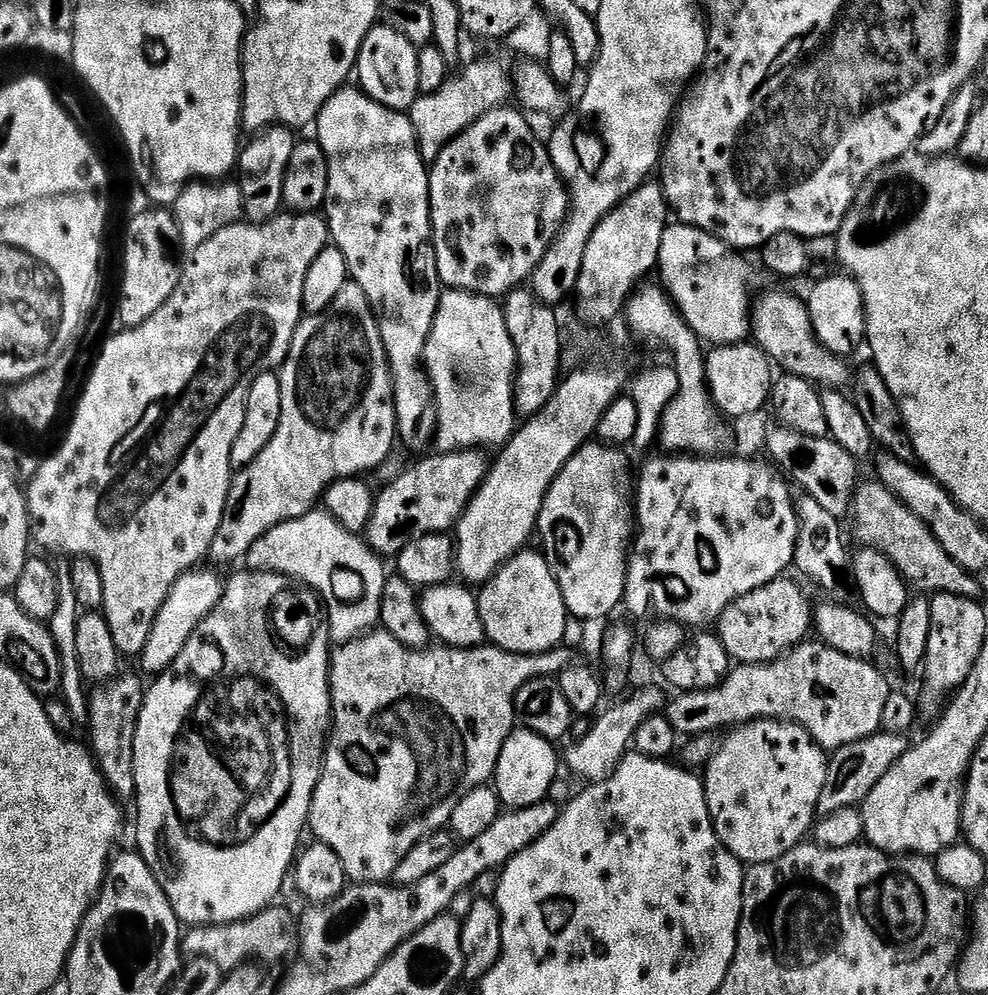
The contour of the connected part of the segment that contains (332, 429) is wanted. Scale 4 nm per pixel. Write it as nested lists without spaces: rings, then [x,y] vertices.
[[[349,282],[346,286],[342,286],[342,290],[338,290],[338,298],[334,298],[334,302],[330,302],[330,306],[326,310],[322,310],[313,316],[305,315],[301,319],[300,324],[296,327],[296,333],[292,339],[292,345],[288,351],[288,356],[284,359],[283,364],[278,369],[280,378],[280,385],[282,386],[282,419],[278,422],[278,430],[274,434],[274,438],[270,438],[270,446],[266,446],[266,450],[262,450],[262,454],[258,454],[258,458],[254,458],[254,462],[250,462],[250,466],[239,469],[232,477],[232,485],[228,491],[228,501],[226,502],[226,510],[222,514],[222,522],[218,526],[218,534],[214,534],[214,542],[212,543],[212,551],[210,553],[210,560],[216,564],[232,564],[235,560],[243,561],[247,557],[250,546],[254,546],[254,542],[258,542],[258,538],[262,538],[262,534],[266,534],[266,530],[270,530],[274,526],[278,526],[282,522],[290,522],[294,518],[302,518],[307,512],[313,511],[323,501],[324,492],[334,482],[345,480],[351,476],[359,477],[361,474],[368,474],[364,472],[372,472],[379,464],[384,464],[388,460],[388,455],[392,452],[392,447],[397,447],[398,437],[396,434],[396,407],[394,406],[394,386],[392,385],[392,367],[388,361],[386,354],[386,346],[382,342],[382,334],[380,333],[380,324],[376,320],[376,311],[370,306],[370,302],[366,298],[366,290],[362,290],[362,286],[358,286],[355,282]]]

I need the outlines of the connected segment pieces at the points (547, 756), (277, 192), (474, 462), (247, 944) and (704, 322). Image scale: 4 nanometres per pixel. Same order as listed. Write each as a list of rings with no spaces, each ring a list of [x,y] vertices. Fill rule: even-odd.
[[[525,728],[513,729],[507,736],[492,779],[492,786],[505,809],[529,808],[543,803],[549,797],[547,794],[562,766],[561,755],[555,748],[557,747],[553,741]]]
[[[273,126],[253,135],[252,141],[241,147],[238,157],[238,183],[244,199],[244,215],[253,224],[264,224],[275,216],[281,215],[284,208],[282,186],[286,182],[286,166],[290,166],[290,154],[294,154],[294,146],[298,136],[291,128]]]
[[[461,450],[432,455],[428,454],[417,459],[420,461],[413,468],[406,469],[401,476],[394,477],[384,489],[379,489],[366,533],[368,545],[372,547],[377,556],[395,558],[414,538],[422,538],[426,534],[435,532],[451,533],[459,524],[462,513],[468,509],[472,496],[480,489],[480,483],[488,476],[490,460],[489,457],[484,457],[487,455],[483,451]]]
[[[269,906],[254,916],[235,920],[232,924],[201,924],[189,927],[182,936],[183,951],[192,958],[201,956],[210,958],[210,962],[218,962],[225,974],[249,962],[259,961],[264,966],[280,963],[283,965],[297,951],[300,930],[297,917],[292,917],[290,909],[276,907]]]
[[[679,222],[669,223],[668,229],[662,234],[662,246],[658,250],[658,277],[668,297],[682,314],[682,318],[694,330],[694,334],[708,346],[721,344],[743,344],[749,339],[752,331],[752,268],[743,260],[737,249],[729,248],[726,242],[714,238],[701,228]]]

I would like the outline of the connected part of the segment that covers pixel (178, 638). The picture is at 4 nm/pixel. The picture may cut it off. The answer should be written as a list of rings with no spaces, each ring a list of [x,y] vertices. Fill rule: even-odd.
[[[200,571],[187,572],[178,578],[178,582],[174,582],[174,586],[150,630],[150,638],[146,642],[138,663],[146,671],[152,672],[151,674],[165,672],[176,661],[178,654],[182,654],[182,646],[188,641],[190,634],[194,634],[194,630],[198,630],[198,626],[212,613],[214,606],[218,606],[218,602],[222,598],[225,586],[222,576],[220,580],[220,576],[216,572]]]

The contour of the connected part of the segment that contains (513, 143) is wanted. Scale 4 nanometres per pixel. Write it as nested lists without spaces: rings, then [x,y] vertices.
[[[501,106],[490,110],[478,122],[471,124],[461,136],[451,140],[442,150],[442,154],[430,166],[428,173],[428,193],[430,194],[430,206],[432,207],[432,238],[431,245],[436,249],[436,265],[440,275],[440,283],[445,289],[457,292],[477,292],[480,296],[503,298],[514,288],[519,288],[531,277],[532,272],[542,262],[546,250],[554,242],[560,228],[568,218],[570,197],[564,180],[558,174],[554,162],[548,153],[547,143],[536,137],[534,129],[528,125],[529,117],[523,111],[512,106]]]

